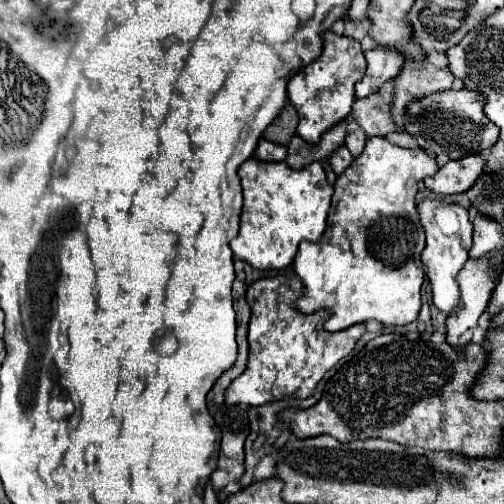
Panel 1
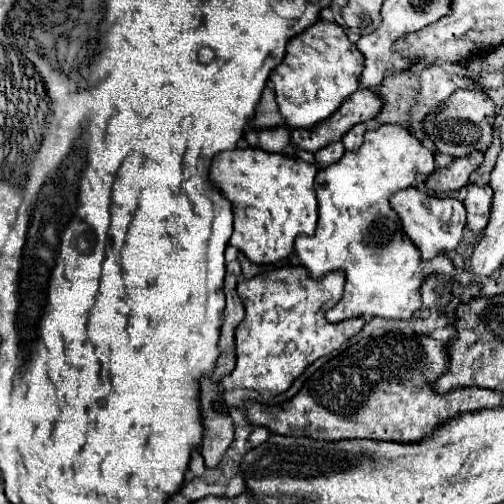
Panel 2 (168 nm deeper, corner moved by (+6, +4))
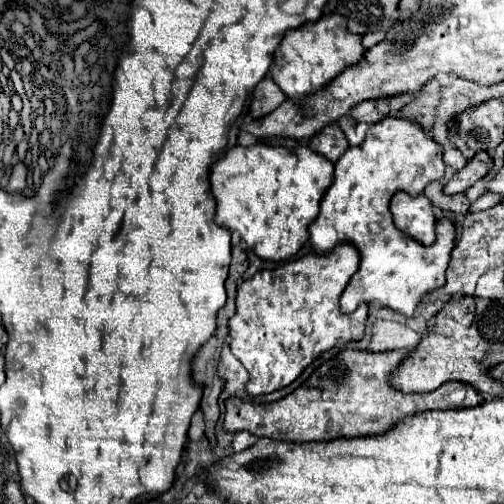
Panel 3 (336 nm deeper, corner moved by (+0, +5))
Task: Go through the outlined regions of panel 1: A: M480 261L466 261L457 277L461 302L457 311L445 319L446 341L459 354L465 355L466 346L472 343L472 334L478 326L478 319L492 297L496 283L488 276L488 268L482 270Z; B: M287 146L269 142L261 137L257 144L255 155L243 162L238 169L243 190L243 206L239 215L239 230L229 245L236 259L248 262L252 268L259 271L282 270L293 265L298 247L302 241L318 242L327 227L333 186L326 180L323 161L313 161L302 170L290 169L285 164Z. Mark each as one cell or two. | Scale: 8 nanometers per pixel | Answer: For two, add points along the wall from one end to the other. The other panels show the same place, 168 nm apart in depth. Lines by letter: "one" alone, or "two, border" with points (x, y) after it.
A: one
B: two, border (254, 157), (264, 161), (284, 161)

